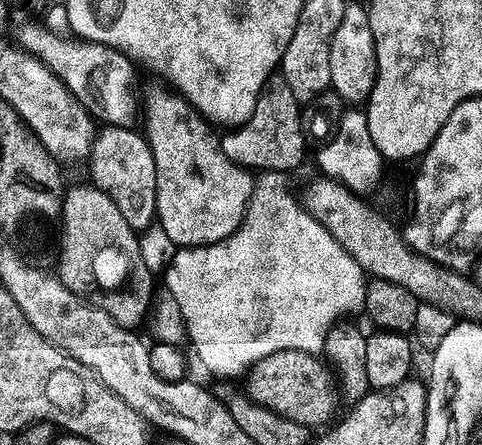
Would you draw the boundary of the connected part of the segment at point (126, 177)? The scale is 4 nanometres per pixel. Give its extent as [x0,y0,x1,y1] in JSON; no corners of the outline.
[91,125,157,232]

